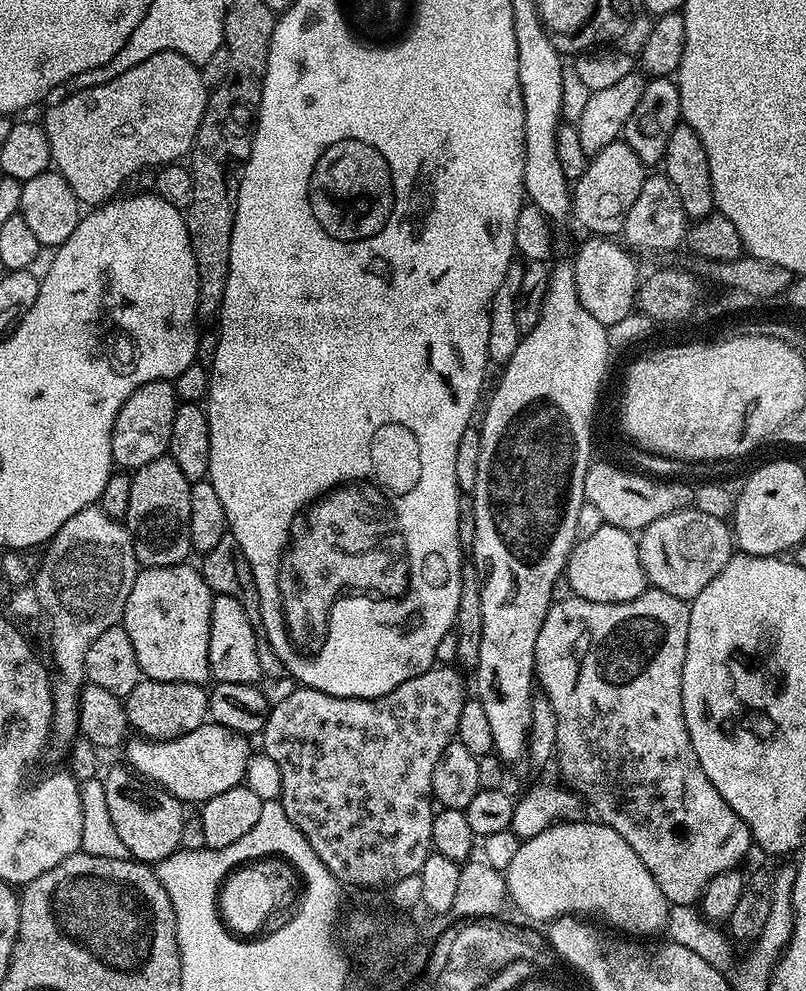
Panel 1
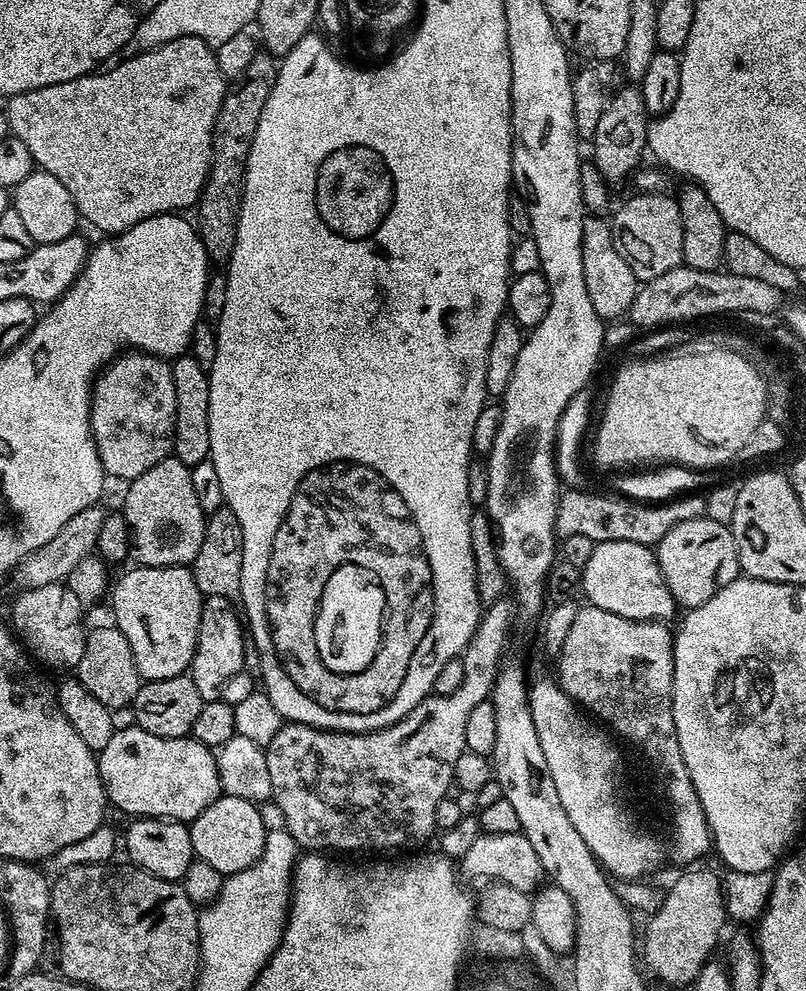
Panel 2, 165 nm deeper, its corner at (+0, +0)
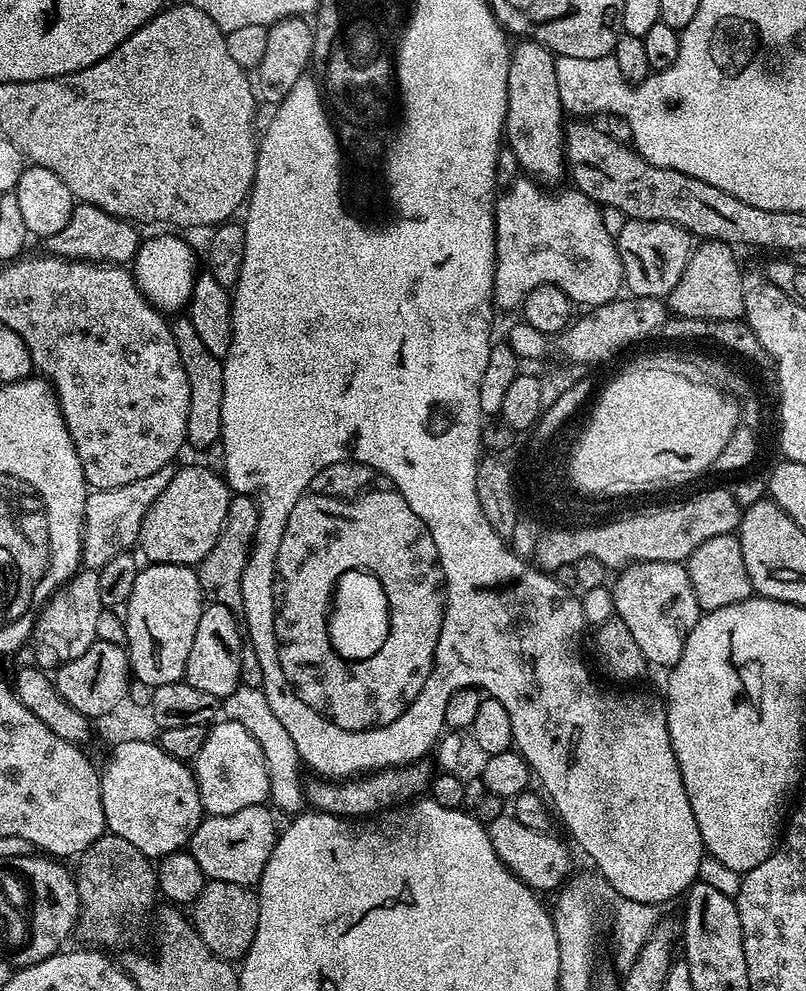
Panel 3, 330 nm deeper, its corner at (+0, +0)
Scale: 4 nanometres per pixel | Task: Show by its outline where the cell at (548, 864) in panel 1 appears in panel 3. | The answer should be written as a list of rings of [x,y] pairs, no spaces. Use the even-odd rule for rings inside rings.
[[[511,814],[494,818],[494,822],[490,822],[486,827],[498,858],[527,888],[537,894],[545,894],[544,892],[551,893],[559,889],[565,883],[564,863],[568,860],[568,852],[556,834],[530,830],[527,826],[522,826],[522,822],[518,822]]]

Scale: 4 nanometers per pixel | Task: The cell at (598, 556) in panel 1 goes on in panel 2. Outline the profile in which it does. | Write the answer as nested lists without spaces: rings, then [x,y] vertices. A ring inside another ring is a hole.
[[[602,540],[596,543],[586,566],[582,569],[582,596],[591,607],[610,610],[610,614],[618,614],[631,620],[671,621],[671,616],[678,612],[676,599],[670,594],[670,586],[666,586],[666,578],[662,578],[662,570],[656,561],[655,551],[649,545],[625,540]]]

